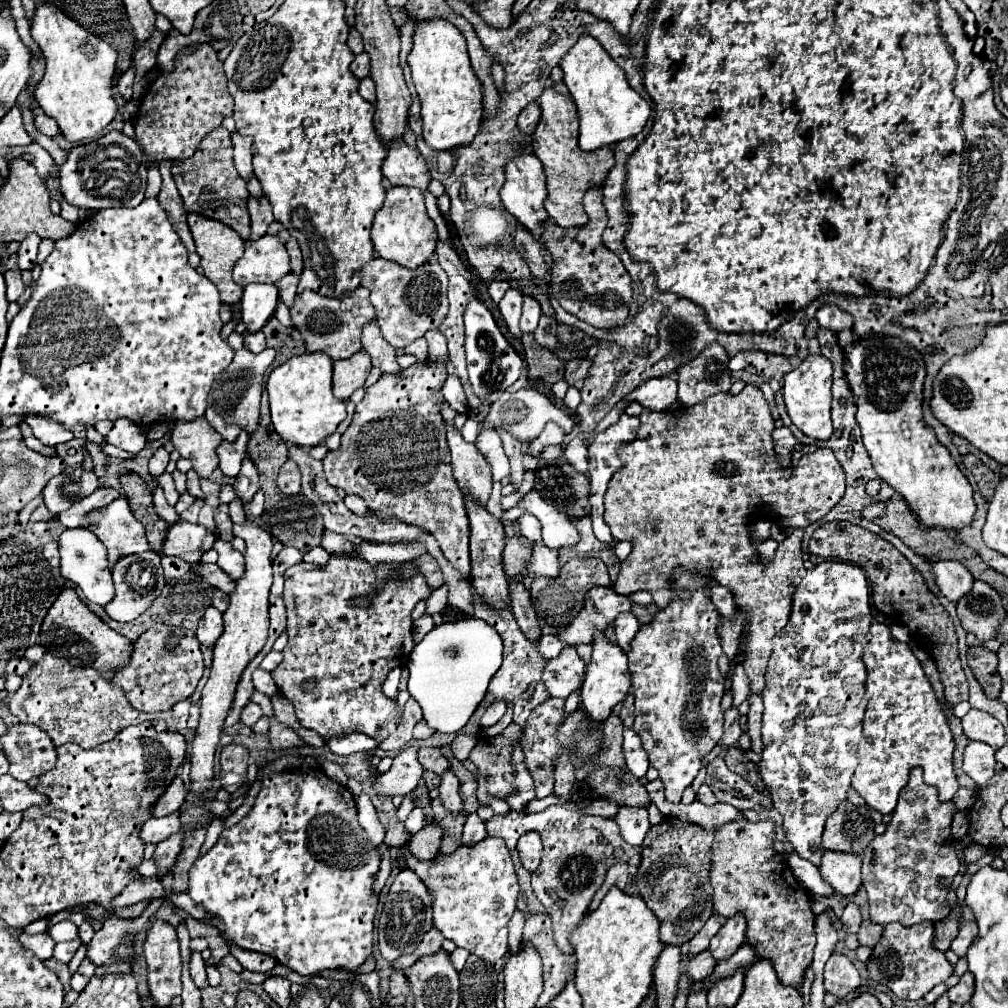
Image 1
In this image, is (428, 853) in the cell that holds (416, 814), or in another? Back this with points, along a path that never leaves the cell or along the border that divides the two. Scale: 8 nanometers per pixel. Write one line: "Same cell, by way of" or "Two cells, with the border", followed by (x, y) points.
Two cells, with the border (411, 836), (421, 831), (421, 829), (424, 829), (428, 825), (428, 822)

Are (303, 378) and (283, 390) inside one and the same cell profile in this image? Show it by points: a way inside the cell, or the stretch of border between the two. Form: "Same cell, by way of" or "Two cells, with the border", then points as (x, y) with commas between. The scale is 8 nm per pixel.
Same cell, by way of (305, 379)

